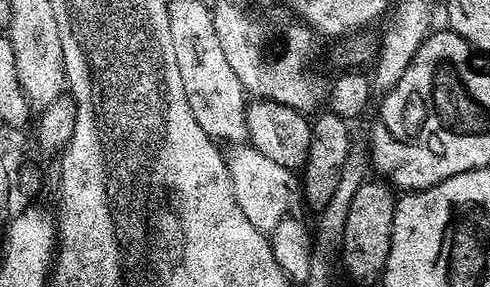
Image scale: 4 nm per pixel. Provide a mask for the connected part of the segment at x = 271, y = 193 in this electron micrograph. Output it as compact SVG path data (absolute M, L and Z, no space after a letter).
M238 145L229 151L228 174L231 177L232 190L235 202L242 208L242 213L250 223L254 224L259 233L270 235L276 224L285 215L289 214L291 207L300 193L300 181L297 174L276 161L262 155L251 145Z

